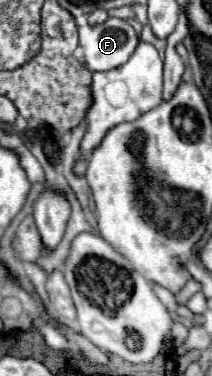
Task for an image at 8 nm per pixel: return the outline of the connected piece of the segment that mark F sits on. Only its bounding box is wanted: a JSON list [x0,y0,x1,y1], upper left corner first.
[78,17,138,71]

